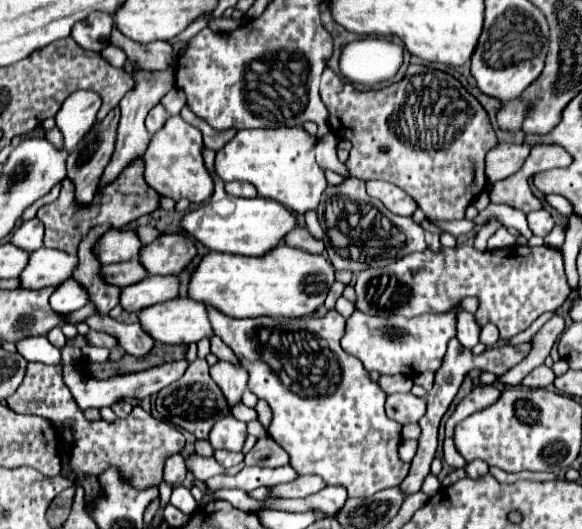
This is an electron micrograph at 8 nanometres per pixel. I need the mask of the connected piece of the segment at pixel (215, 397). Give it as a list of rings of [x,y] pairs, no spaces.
[[[197,358],[195,362],[189,364],[189,368],[185,370],[185,374],[179,380],[165,386],[157,394],[157,412],[161,414],[161,418],[165,422],[169,422],[173,426],[181,426],[183,430],[191,432],[195,438],[207,438],[209,428],[219,418],[229,416],[229,406],[227,406],[227,400],[225,400],[223,392],[219,390],[219,386],[209,376],[207,360]]]

